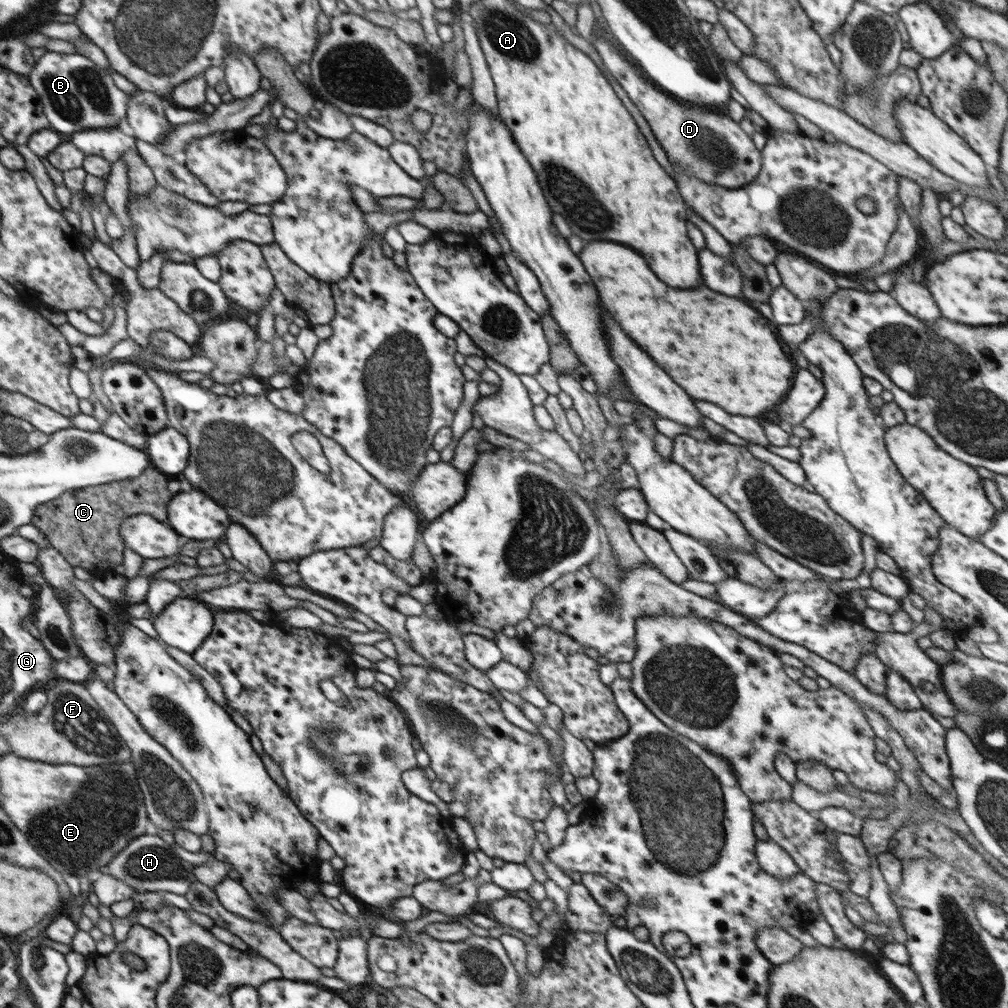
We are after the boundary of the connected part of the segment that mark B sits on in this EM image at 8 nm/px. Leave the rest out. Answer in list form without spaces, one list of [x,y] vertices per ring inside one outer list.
[[[44,50],[28,78],[41,98],[51,128],[56,132],[72,134],[85,128],[111,128],[127,118],[129,94],[115,85],[109,67],[99,67],[80,52],[66,54]]]

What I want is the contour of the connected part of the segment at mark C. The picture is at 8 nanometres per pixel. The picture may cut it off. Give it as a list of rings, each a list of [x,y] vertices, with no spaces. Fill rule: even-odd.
[[[148,466],[139,477],[104,483],[98,486],[84,487],[75,491],[66,491],[63,497],[58,497],[47,503],[40,504],[35,508],[31,524],[36,526],[42,534],[49,540],[52,548],[56,549],[71,564],[72,568],[81,566],[90,573],[99,576],[110,573],[112,568],[123,562],[123,542],[119,537],[119,524],[128,514],[120,506],[122,502],[128,502],[130,506],[134,504],[134,514],[148,513],[161,523],[167,520],[167,504],[172,498],[172,492],[168,490],[168,478],[154,466]]]

